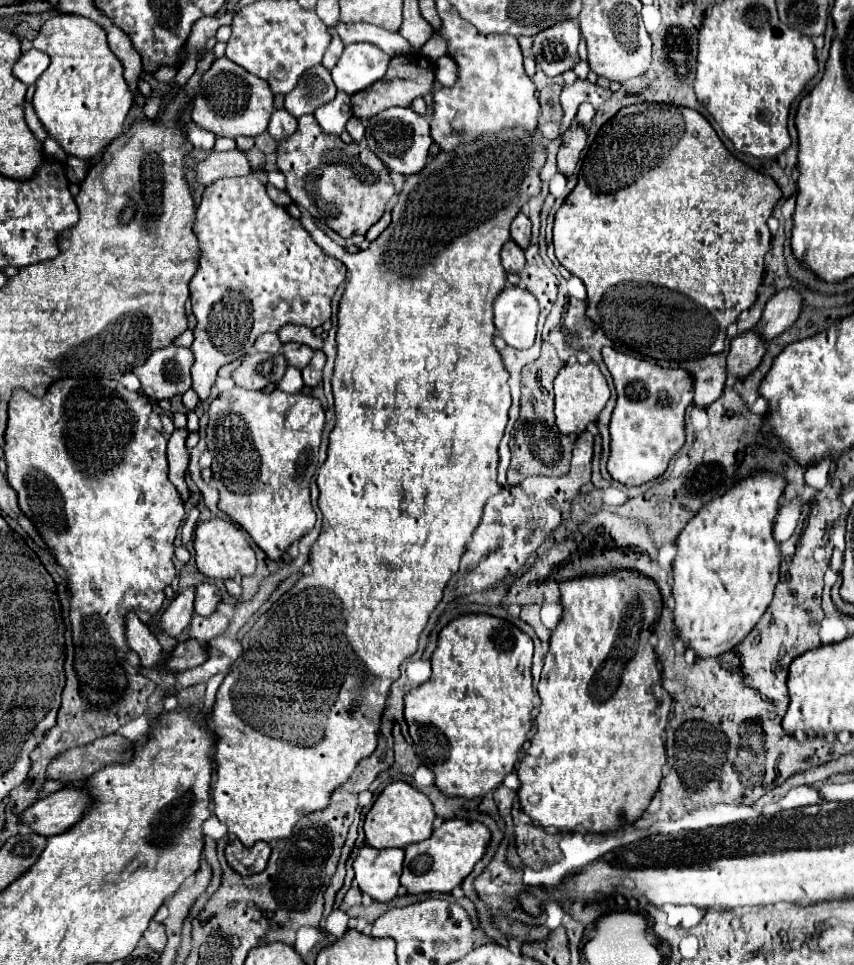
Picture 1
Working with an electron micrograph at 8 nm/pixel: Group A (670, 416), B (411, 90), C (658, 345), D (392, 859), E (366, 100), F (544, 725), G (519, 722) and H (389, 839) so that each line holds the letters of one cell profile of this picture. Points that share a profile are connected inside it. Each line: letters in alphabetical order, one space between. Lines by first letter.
A
B E
C
D
F
G
H

